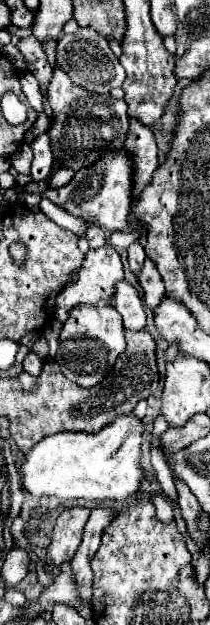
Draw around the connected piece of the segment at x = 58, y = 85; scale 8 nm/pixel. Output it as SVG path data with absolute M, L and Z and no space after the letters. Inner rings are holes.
M45 42L43 50L47 54L49 66L53 68L53 78L49 84L49 104L53 108L55 120L51 124L49 136L51 136L51 148L53 156L57 156L63 166L79 170L83 166L93 164L99 160L105 148L117 150L123 148L127 130L129 130L129 116L127 116L127 104L125 100L115 100L111 94L91 94L83 90L81 86L75 86L67 74L63 74L59 68L55 68L55 46L57 42Z

